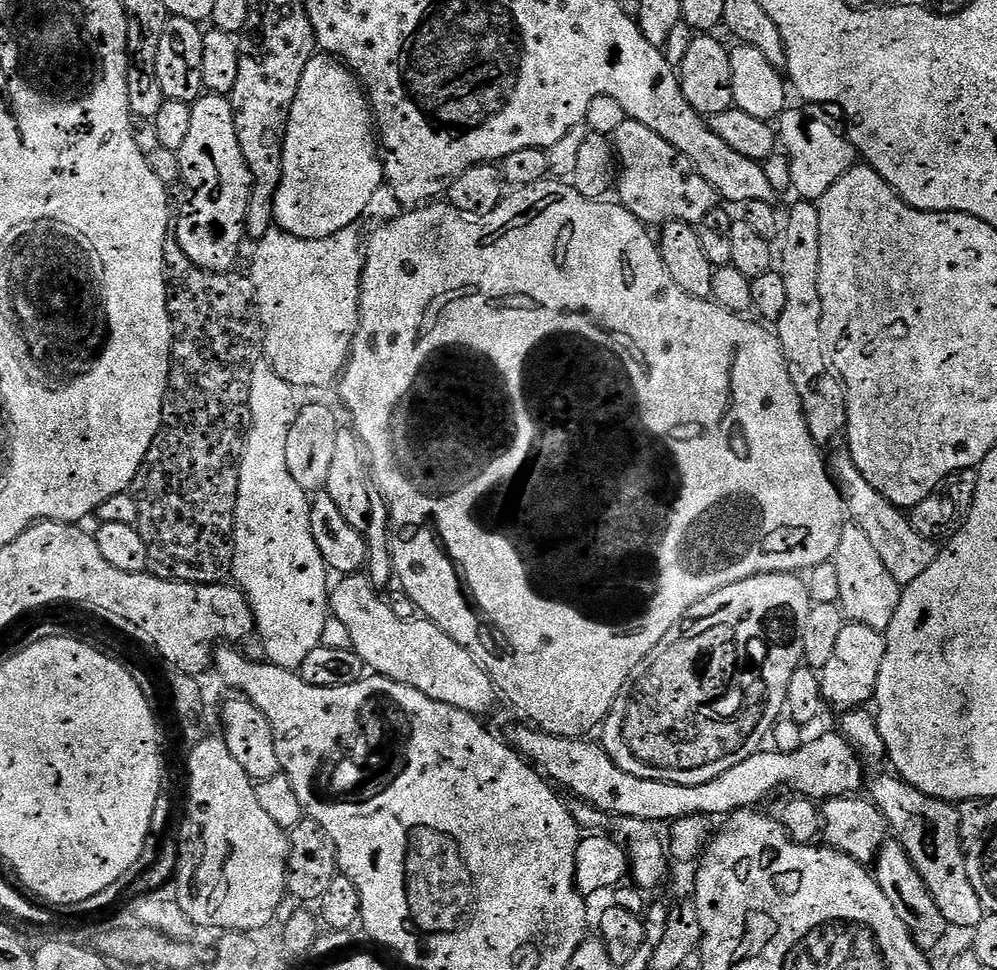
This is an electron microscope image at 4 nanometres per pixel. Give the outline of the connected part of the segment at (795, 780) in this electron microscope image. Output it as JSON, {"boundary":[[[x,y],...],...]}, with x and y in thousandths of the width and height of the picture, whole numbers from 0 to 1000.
{"boundary":[[[530,746],[523,747],[511,755],[511,766],[555,807],[566,810],[574,816],[572,819],[575,822],[596,830],[601,837],[607,837],[611,842],[646,844],[657,852],[663,848],[662,845],[677,847],[689,841],[729,843],[740,837],[757,834],[765,827],[766,821],[781,812],[791,812],[798,821],[809,821],[811,825],[825,827],[860,820],[869,808],[869,799],[863,793],[864,780],[838,754],[818,759],[811,767],[795,775],[757,775],[752,781],[740,786],[740,790],[732,790],[728,798],[712,802],[712,806],[684,810],[628,798],[628,794],[617,788],[601,766],[594,767],[592,763],[584,761],[568,762]]]}

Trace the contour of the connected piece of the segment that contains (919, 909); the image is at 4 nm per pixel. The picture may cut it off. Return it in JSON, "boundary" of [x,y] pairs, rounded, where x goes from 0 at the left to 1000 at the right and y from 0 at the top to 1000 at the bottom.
{"boundary":[[[892,864],[887,867],[887,871],[884,872],[883,879],[877,888],[877,902],[885,922],[889,922],[889,926],[893,926],[893,934],[897,934],[901,946],[905,946],[907,954],[915,960],[915,966],[921,976],[928,979],[941,976],[946,971],[947,964],[953,961],[953,955],[949,951],[949,946],[945,946],[945,938],[941,938],[941,934],[937,934],[937,926],[933,922],[929,909],[913,889],[913,885],[902,866]]]}

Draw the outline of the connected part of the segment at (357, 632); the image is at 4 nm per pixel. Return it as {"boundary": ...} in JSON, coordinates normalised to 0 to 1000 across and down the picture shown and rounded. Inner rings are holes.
{"boundary":[[[368,593],[347,594],[340,600],[342,602],[338,606],[336,603],[331,610],[331,631],[347,645],[352,669],[363,678],[366,690],[403,703],[403,707],[415,707],[415,711],[423,711],[427,720],[455,728],[478,740],[485,740],[496,728],[499,709],[491,694],[469,669],[459,666],[451,654],[428,637],[400,639]]]}

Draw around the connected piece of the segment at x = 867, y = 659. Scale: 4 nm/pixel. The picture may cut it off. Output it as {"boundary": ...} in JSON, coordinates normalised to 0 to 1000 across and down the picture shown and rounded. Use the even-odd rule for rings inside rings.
{"boundary":[[[848,642],[845,655],[837,665],[837,675],[826,689],[821,690],[827,727],[835,729],[836,726],[842,732],[868,729],[879,716],[881,695],[885,691],[888,674],[889,656],[886,651],[869,644]]]}

